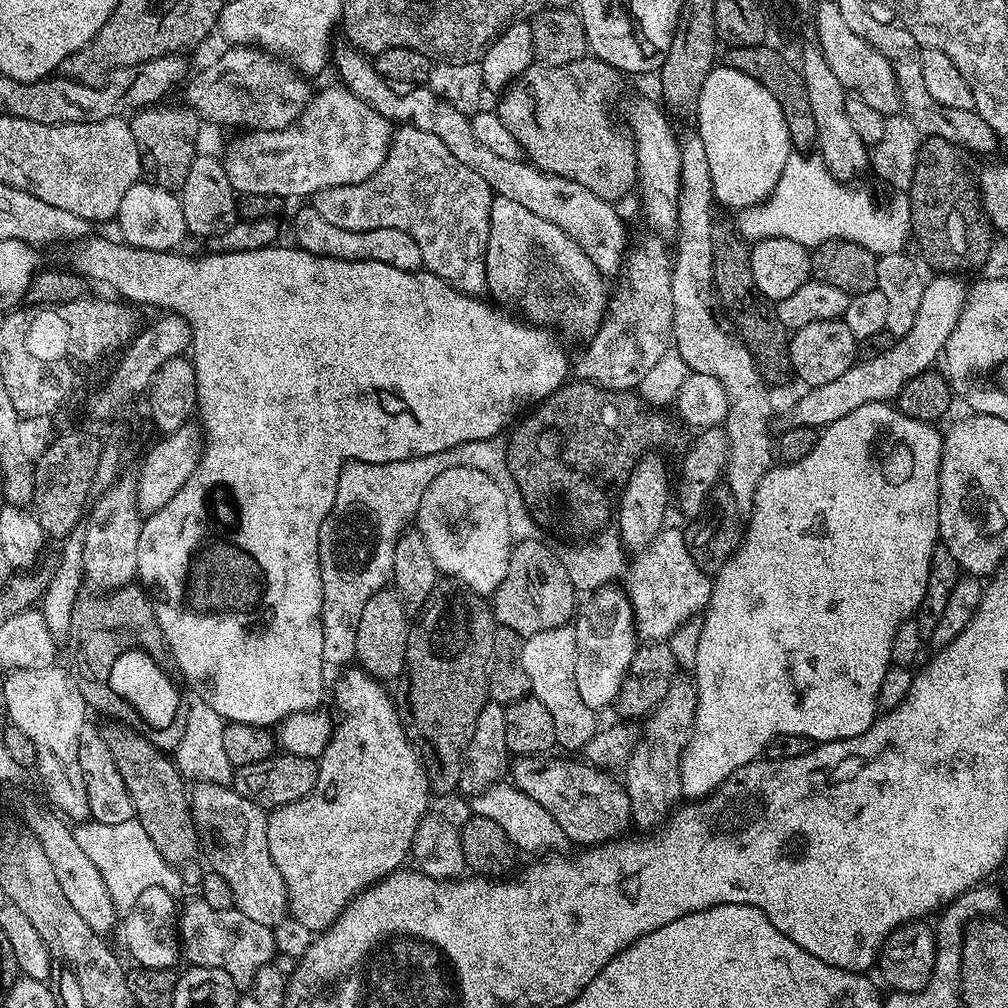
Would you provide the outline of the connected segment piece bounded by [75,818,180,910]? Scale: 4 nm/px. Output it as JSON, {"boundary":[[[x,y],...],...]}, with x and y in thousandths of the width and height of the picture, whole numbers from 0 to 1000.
{"boundary":[[[134,812],[116,817],[97,817],[83,815],[74,822],[77,839],[81,839],[81,847],[93,855],[101,875],[105,875],[105,883],[115,896],[116,902],[130,902],[135,890],[140,889],[146,881],[166,881],[175,883],[179,877],[179,869],[172,858],[167,857],[153,843],[153,835],[145,828],[145,823]]]}

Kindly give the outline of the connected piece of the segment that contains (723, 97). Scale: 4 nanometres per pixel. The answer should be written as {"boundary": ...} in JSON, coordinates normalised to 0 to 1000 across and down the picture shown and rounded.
{"boundary":[[[710,65],[696,85],[688,114],[694,122],[692,134],[700,147],[709,201],[713,205],[715,202],[718,206],[733,208],[745,208],[757,202],[766,190],[766,184],[772,181],[772,177],[776,177],[776,165],[780,165],[780,157],[788,149],[776,105],[772,105],[772,97],[768,97],[768,93],[764,93],[756,81],[744,77],[744,73],[735,67]]]}

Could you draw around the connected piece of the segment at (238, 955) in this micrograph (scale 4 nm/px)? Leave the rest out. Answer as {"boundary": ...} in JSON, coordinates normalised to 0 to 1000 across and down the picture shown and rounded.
{"boundary":[[[191,891],[184,901],[182,898],[178,902],[177,924],[181,948],[184,953],[187,951],[188,957],[216,958],[216,962],[224,962],[232,970],[235,978],[249,977],[255,962],[261,956],[271,955],[276,944],[271,922],[244,911],[233,900],[212,903],[197,891]]]}

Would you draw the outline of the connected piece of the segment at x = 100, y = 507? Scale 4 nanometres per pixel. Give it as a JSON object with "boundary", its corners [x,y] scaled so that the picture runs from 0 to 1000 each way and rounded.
{"boundary":[[[116,478],[102,489],[99,497],[90,501],[82,521],[83,545],[81,546],[81,558],[83,559],[83,569],[88,580],[92,579],[95,585],[110,585],[112,583],[124,583],[136,574],[135,566],[139,557],[137,546],[137,534],[139,533],[139,522],[141,509],[135,501],[135,485],[130,479]]]}

